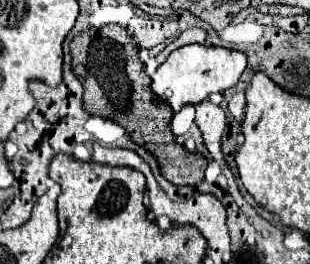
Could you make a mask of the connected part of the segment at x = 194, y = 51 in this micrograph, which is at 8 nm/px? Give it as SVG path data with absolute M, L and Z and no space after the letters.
M192 44L182 46L174 50L166 62L154 72L152 76L152 92L160 98L164 98L164 92L170 90L172 96L166 100L174 112L180 112L188 104L200 104L206 100L212 92L224 92L232 88L238 78L242 76L246 68L246 54L234 52L228 48L216 48L216 46L204 46L204 44Z

